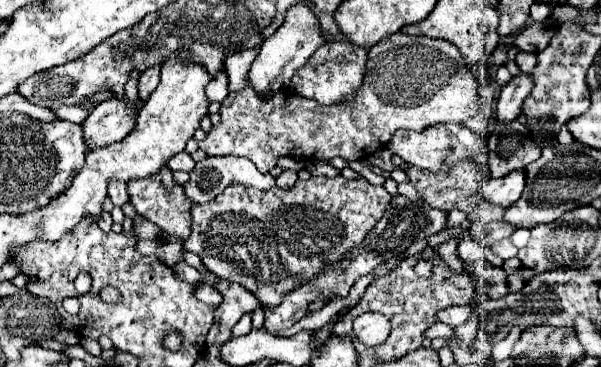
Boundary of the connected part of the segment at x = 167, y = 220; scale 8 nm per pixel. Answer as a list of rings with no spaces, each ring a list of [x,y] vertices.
[[[163,166],[163,172],[159,172],[159,176],[149,176],[145,180],[131,180],[127,182],[127,192],[131,198],[131,204],[135,206],[137,214],[147,218],[149,222],[153,222],[155,226],[159,226],[165,232],[173,232],[177,236],[181,236],[181,240],[185,242],[191,234],[191,206],[193,202],[185,196],[183,188],[173,180],[171,170],[167,166]]]

